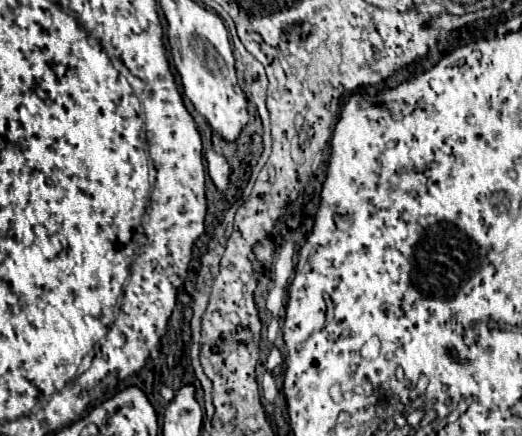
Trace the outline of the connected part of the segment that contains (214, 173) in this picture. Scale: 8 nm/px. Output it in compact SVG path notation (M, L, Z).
M212 147L206 151L206 163L208 163L208 173L210 173L214 185L220 191L224 191L228 185L228 175L230 175L230 167L228 167L224 155Z

